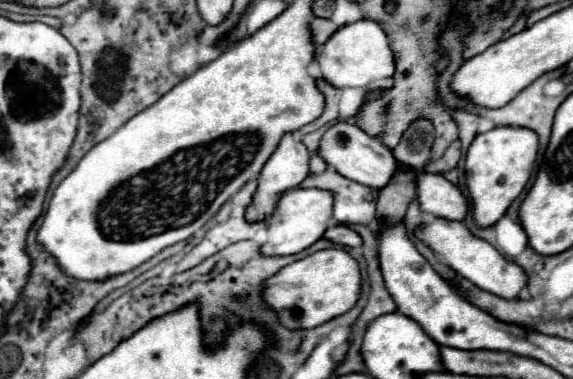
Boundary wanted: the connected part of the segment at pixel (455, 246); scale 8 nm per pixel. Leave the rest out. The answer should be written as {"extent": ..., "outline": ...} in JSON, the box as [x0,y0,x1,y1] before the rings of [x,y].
{"extent":[417,219,529,299],"outline":[[[433,219],[431,223],[421,225],[417,229],[417,237],[425,245],[429,245],[433,253],[437,253],[447,267],[451,267],[455,273],[459,273],[461,277],[465,277],[467,281],[471,281],[483,291],[489,291],[503,299],[519,299],[521,291],[527,289],[527,283],[529,283],[527,273],[517,263],[501,257],[501,253],[491,243],[475,237],[465,223]]]}

